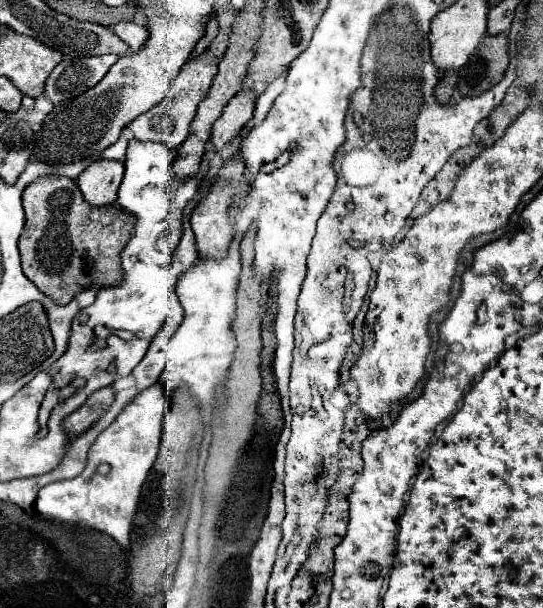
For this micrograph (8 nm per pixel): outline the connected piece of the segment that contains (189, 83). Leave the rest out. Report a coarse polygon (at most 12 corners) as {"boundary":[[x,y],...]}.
{"boundary":[[192,57],[164,101],[128,125],[140,141],[176,151],[218,71]]}

